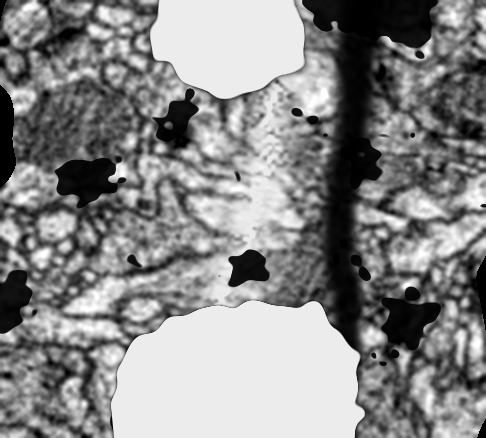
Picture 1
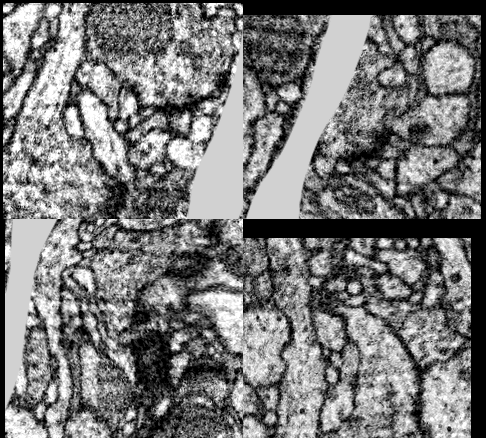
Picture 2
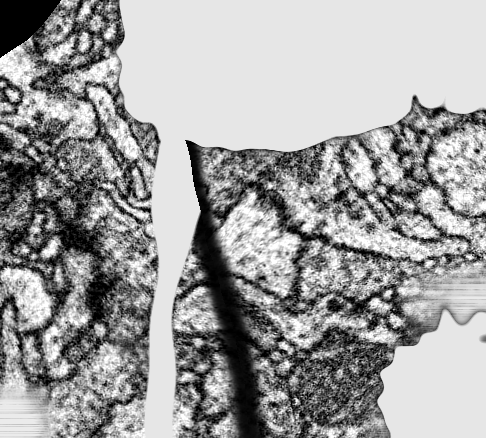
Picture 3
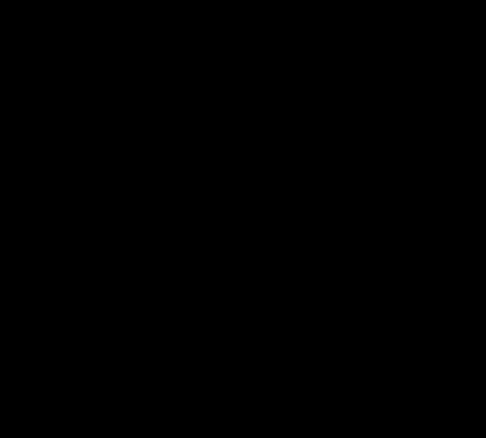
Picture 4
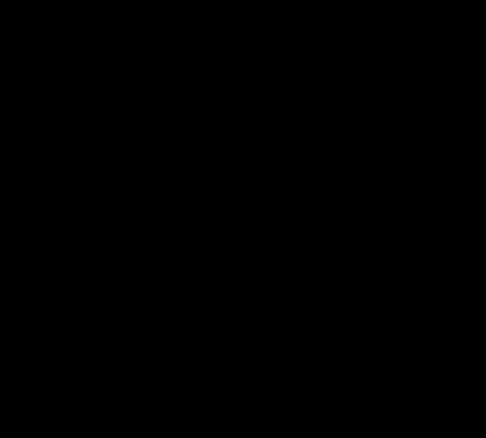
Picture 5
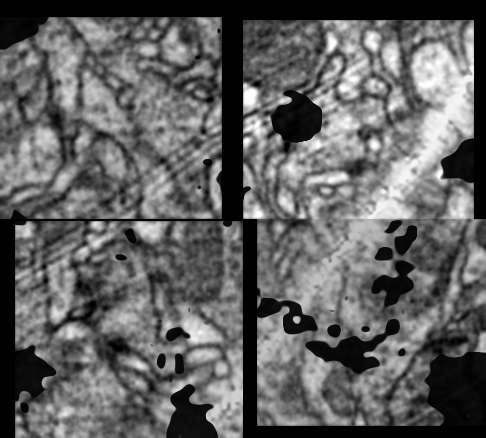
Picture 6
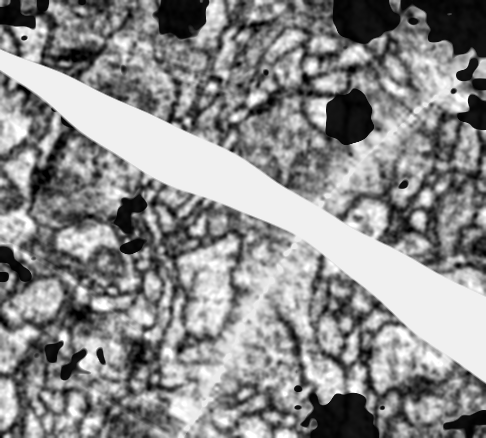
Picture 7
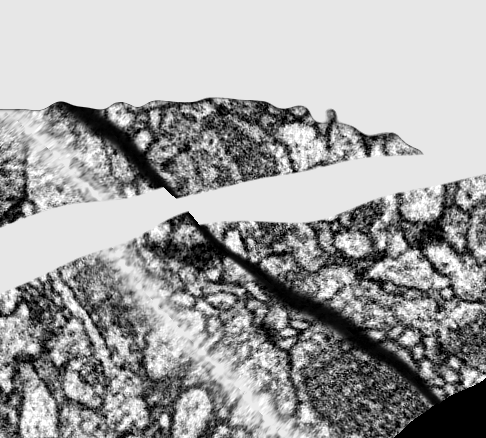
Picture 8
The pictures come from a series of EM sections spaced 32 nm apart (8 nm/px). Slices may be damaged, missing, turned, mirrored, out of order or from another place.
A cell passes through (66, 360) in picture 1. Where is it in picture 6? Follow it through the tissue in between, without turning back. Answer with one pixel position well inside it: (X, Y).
(36, 103)

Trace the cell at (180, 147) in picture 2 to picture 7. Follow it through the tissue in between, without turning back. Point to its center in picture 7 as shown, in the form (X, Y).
(288, 39)

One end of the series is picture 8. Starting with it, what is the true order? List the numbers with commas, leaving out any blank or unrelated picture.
8, 6, 7, 1, 3, 2

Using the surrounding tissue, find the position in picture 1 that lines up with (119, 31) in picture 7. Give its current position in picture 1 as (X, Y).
(418, 125)

